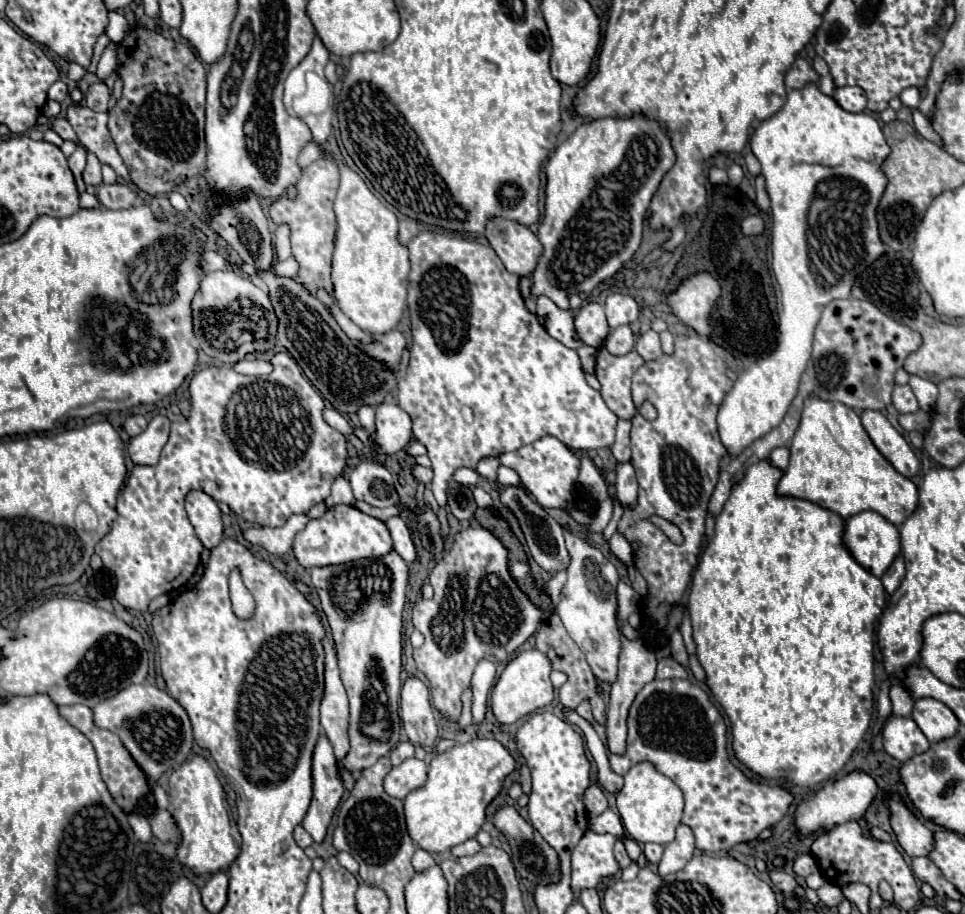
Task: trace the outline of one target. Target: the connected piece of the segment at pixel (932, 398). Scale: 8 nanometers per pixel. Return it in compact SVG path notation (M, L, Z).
M912 375L908 385L912 387L912 391L914 391L920 407L922 407L924 411L932 411L934 405L936 405L936 397L938 397L938 387L936 387L936 383Z

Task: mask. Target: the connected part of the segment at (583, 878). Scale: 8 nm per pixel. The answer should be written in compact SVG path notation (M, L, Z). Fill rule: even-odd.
M586 831L580 843L572 851L572 881L570 887L574 897L582 889L596 887L602 877L612 877L618 871L612 847L616 843L614 835Z

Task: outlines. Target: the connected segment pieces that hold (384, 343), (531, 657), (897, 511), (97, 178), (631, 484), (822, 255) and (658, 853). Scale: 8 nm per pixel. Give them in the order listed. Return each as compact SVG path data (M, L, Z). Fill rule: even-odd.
M394 329L388 335L380 335L378 341L372 343L372 345L362 345L362 343L358 343L358 345L368 355L372 355L374 359L380 359L386 367L394 369L398 365L398 361L400 361L400 355L402 355L404 347L406 347L406 339L404 339L404 335L400 331Z
M536 649L518 653L502 671L496 685L490 691L490 709L494 717L500 723L516 723L518 719L534 713L536 709L542 709L552 703L554 699L554 687L550 683L550 671L552 665L548 663L548 657Z
M808 397L804 401L802 417L800 417L798 429L792 437L792 443L790 443L790 463L778 481L776 493L782 497L798 497L798 499L812 501L824 509L838 513L842 519L848 519L860 511L876 511L892 525L902 525L904 519L908 519L908 515L912 515L912 511L916 509L916 503L918 503L916 485L910 479L902 477L880 455L880 451L874 447L872 439L864 431L860 415L854 409L846 407L844 403L824 401L818 397Z
M88 151L88 163L86 163L86 169L84 169L84 183L86 185L94 185L94 187L98 187L102 183L100 161L92 151Z
M630 463L624 465L616 465L616 489L618 489L618 499L622 501L624 507L634 509L636 501L638 501L638 481L636 481L636 473L634 467Z
M808 83L806 87L802 89L794 89L788 93L788 99L784 103L784 107L768 117L766 121L760 121L760 125L754 129L754 135L750 137L750 149L752 153L758 157L760 165L762 165L762 175L766 177L766 191L772 199L772 255L774 255L774 273L776 273L776 279L778 279L778 285L780 285L780 291L782 291L782 313L780 313L780 323L778 323L778 331L780 331L780 339L778 339L778 347L776 351L758 361L754 367L746 369L734 383L732 391L726 395L726 399L722 401L720 409L718 409L718 431L720 431L720 441L722 445L726 447L728 451L728 457L738 457L752 441L760 439L762 435L766 435L770 429L778 427L792 403L792 399L796 397L796 391L798 391L798 383L800 383L800 377L806 369L806 363L810 359L810 353L812 353L812 337L814 337L814 327L820 319L820 313L824 309L826 303L830 303L832 299L844 299L844 297L850 297L850 289L852 289L852 283L856 279L856 275L860 275L860 271L864 271L864 267L868 267L868 263L874 263L882 253L884 253L884 243L880 243L880 235L878 235L878 227L876 227L876 203L880 201L880 195L884 193L884 187L886 187L886 179L884 179L884 173L880 171L880 165L882 161L888 157L890 153L890 147L882 135L882 129L878 125L878 121L868 115L868 113L848 113L844 111L834 97L830 95L824 95L816 83Z
M646 843L642 853L644 853L644 857L646 857L646 861L648 861L648 863L658 865L658 863L660 863L660 859L662 859L662 851L664 851L664 847L662 847L662 845L656 845L656 843Z

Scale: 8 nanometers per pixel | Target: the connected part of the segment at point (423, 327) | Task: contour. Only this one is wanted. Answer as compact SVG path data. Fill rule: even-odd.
M424 231L420 235L416 235L410 243L410 263L412 263L412 271L410 271L410 291L408 291L408 311L410 311L410 321L412 321L412 349L410 349L410 363L404 375L404 381L398 383L398 405L412 417L412 425L414 425L414 437L428 449L428 457L432 461L432 469L434 469L434 479L432 479L432 493L436 497L436 503L440 507L446 507L448 497L446 497L446 489L448 489L448 481L452 479L456 467L476 467L480 459L484 457L498 457L502 453L508 451L516 451L522 445L528 445L544 435L556 435L560 441L564 441L568 447L580 449L580 451L598 451L604 447L612 447L614 443L614 433L616 433L616 415L606 407L604 399L600 397L598 391L594 391L586 379L584 379L584 371L580 365L580 357L576 355L576 351L564 347L560 341L552 339L546 329L538 323L536 315L530 313L524 305L524 299L520 295L518 289L518 281L520 277L506 271L504 263L500 261L500 257L496 255L496 251L488 245L464 239L464 237L450 237L450 235L440 235L440 233L432 233L432 231ZM448 281L448 287L442 289L442 285Z

